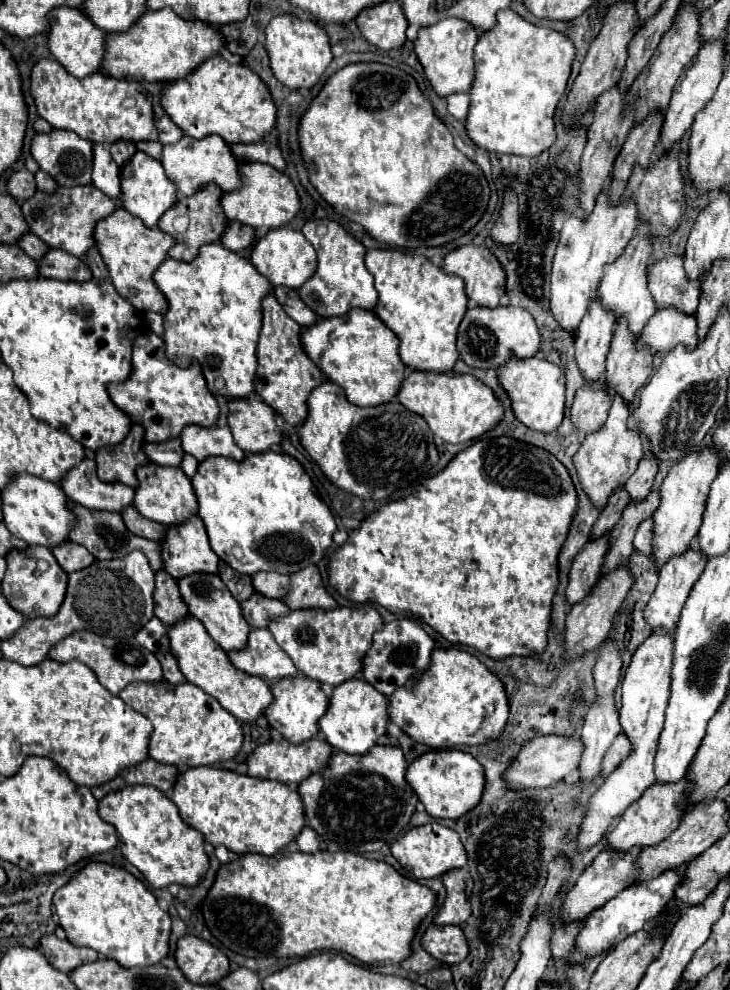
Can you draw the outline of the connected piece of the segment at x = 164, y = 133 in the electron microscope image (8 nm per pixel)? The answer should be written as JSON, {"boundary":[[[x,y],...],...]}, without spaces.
{"boundary":[[[161,117],[161,119],[157,119],[155,125],[157,125],[157,131],[159,131],[157,141],[163,143],[163,145],[167,145],[167,143],[175,143],[175,141],[179,141],[179,139],[183,137],[183,131],[181,131],[169,117]]]}

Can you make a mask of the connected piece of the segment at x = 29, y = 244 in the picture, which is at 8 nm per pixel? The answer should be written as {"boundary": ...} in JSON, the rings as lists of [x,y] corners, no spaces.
{"boundary":[[[31,231],[25,233],[25,237],[21,237],[17,241],[17,245],[25,251],[25,255],[29,255],[31,259],[41,259],[45,255],[45,251],[49,249],[37,235],[33,235]]]}

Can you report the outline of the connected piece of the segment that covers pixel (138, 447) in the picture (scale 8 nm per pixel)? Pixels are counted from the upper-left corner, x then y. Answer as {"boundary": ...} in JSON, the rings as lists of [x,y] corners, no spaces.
{"boundary":[[[133,423],[125,441],[121,441],[119,445],[97,449],[95,461],[97,477],[101,477],[101,481],[119,481],[129,487],[137,487],[135,469],[149,463],[143,453],[143,427],[139,423]]]}

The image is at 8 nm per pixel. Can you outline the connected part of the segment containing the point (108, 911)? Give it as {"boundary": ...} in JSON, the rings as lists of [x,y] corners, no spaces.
{"boundary":[[[89,861],[69,883],[55,891],[53,905],[73,945],[91,947],[101,957],[115,959],[121,967],[157,965],[169,953],[169,913],[157,905],[153,893],[135,875],[117,865]]]}

